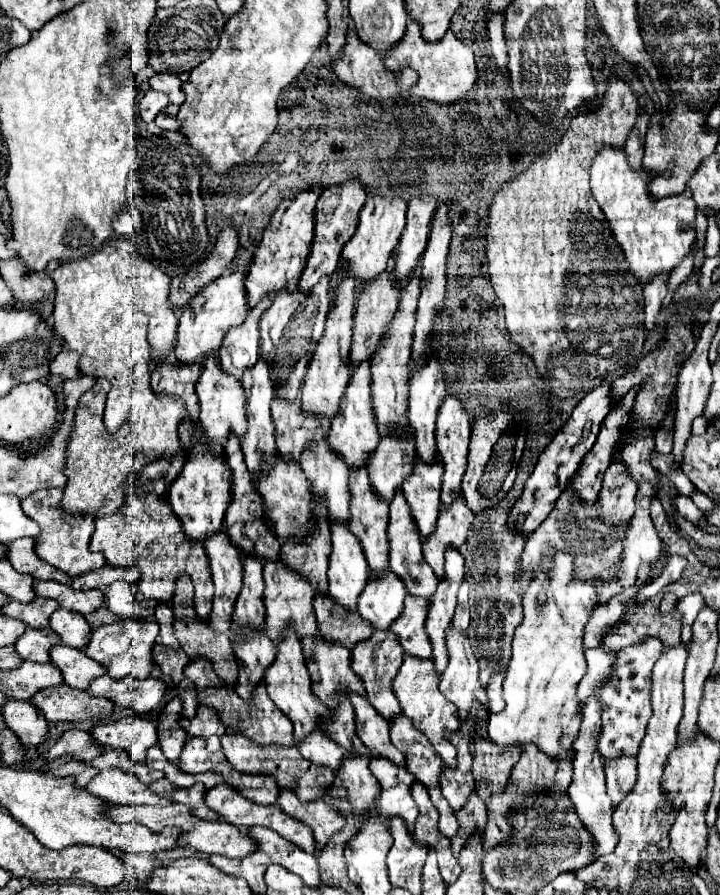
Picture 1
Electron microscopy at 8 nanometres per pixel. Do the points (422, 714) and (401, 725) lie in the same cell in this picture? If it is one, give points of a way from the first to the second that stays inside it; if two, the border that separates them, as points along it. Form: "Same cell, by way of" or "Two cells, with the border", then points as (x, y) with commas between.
Two cells, with the border (402, 713), (413, 721), (413, 726), (417, 730), (425, 734), (431, 746), (441, 756), (444, 766)

